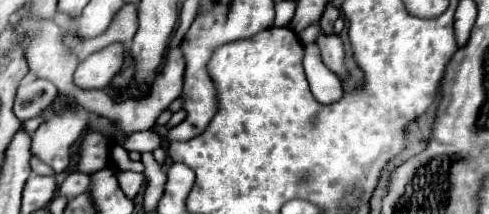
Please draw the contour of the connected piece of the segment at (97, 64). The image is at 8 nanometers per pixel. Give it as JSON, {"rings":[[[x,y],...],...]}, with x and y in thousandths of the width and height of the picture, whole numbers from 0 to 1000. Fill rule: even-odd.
{"rings":[[[231,201],[182,257],[153,332],[153,397],[162,416],[215,416],[252,304],[252,210]]]}

